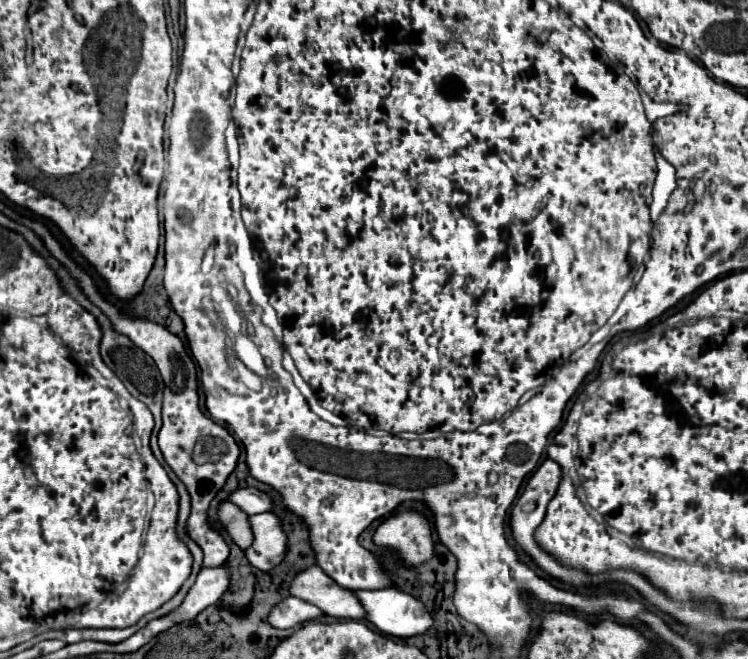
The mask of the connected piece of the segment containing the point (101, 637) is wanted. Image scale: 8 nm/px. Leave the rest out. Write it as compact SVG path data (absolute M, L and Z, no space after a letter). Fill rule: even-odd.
M141 619L139 623L127 629L83 629L83 641L93 639L93 641L105 641L105 643L121 643L133 633L137 633L139 629L143 629L147 623L149 623L147 619Z

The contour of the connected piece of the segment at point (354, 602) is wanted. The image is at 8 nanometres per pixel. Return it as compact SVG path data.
M311 567L297 575L289 587L289 593L293 597L299 597L303 601L309 601L311 605L317 605L325 615L337 617L337 619L365 619L367 613L359 601L359 597L339 587L321 567Z

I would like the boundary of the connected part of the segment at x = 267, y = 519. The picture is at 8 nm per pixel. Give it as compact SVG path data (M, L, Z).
M273 513L251 515L249 521L253 523L255 541L253 541L253 547L245 551L247 559L253 567L261 571L271 571L277 565L281 565L287 555L289 537L285 535L283 523Z

